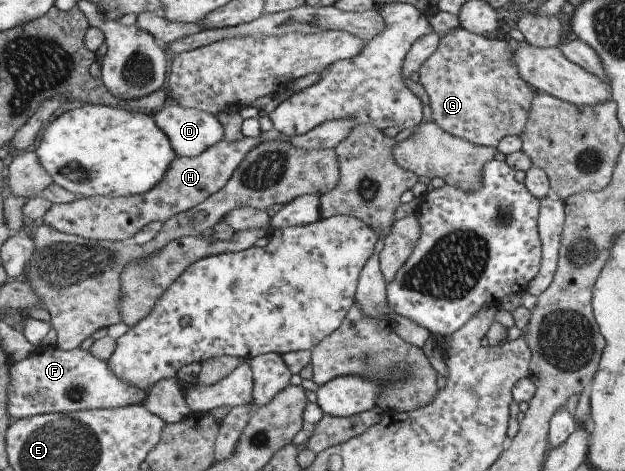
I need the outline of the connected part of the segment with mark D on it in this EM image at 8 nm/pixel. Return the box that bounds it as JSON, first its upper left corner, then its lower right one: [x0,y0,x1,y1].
[151,105,222,156]

